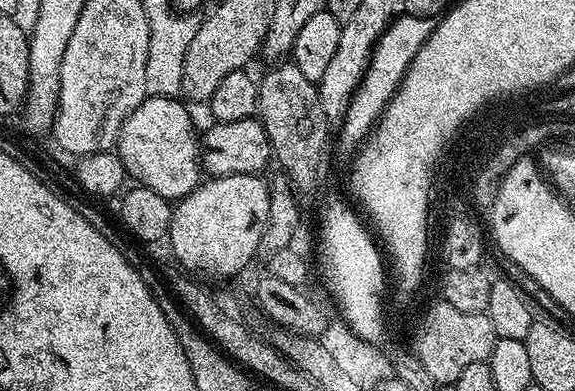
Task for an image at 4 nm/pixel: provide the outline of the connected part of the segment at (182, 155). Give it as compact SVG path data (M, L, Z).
M147 96L122 121L122 128L118 131L118 143L116 152L124 163L127 174L134 177L143 189L156 191L166 201L177 203L182 198L189 196L194 189L198 188L204 177L204 166L200 160L200 137L194 134L194 121L190 113L181 105L178 97L151 97Z

